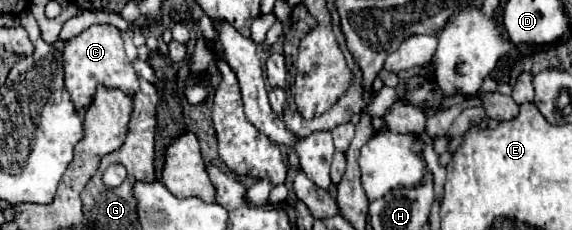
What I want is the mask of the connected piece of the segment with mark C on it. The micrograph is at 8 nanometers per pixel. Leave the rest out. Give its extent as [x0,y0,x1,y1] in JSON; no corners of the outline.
[63,25,139,113]

